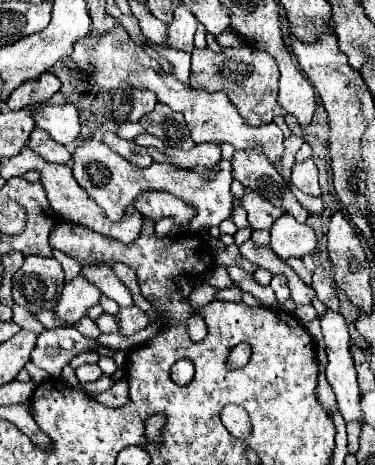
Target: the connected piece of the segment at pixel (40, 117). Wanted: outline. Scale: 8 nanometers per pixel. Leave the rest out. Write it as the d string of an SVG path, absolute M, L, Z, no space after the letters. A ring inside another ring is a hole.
M45 105L35 111L35 125L45 129L57 143L75 149L81 133L79 111L75 105Z

